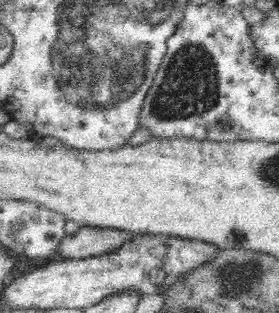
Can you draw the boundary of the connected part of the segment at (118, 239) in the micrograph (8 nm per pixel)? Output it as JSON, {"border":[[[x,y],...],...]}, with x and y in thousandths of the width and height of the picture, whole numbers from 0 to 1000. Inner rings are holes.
{"border":[[[297,722],[276,757],[233,757],[211,796],[219,824],[301,824],[380,812],[462,776],[477,741],[405,732]]]}

